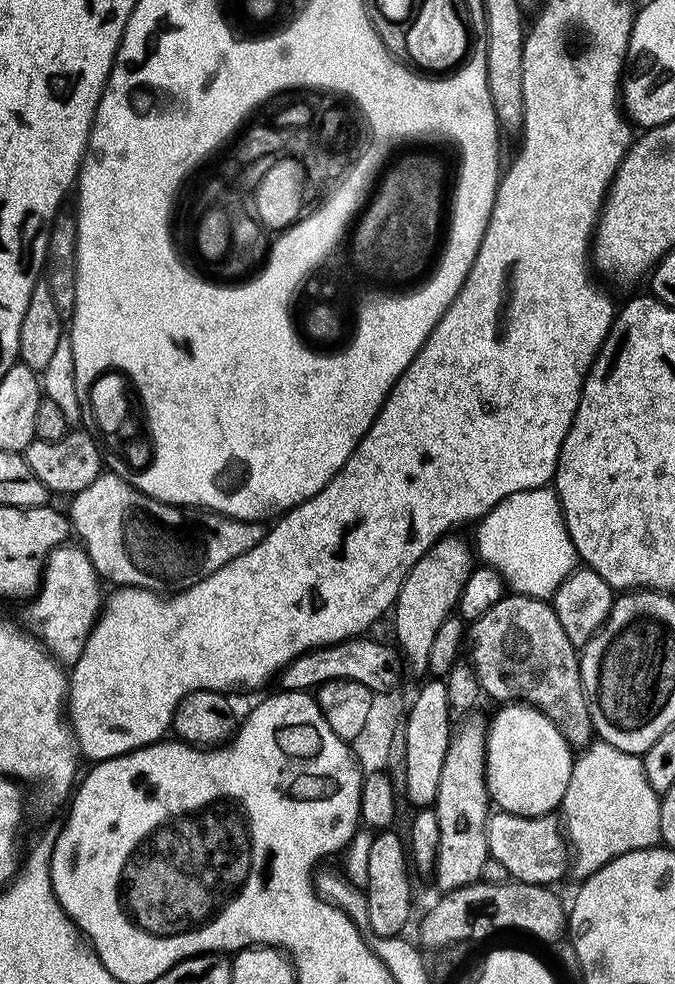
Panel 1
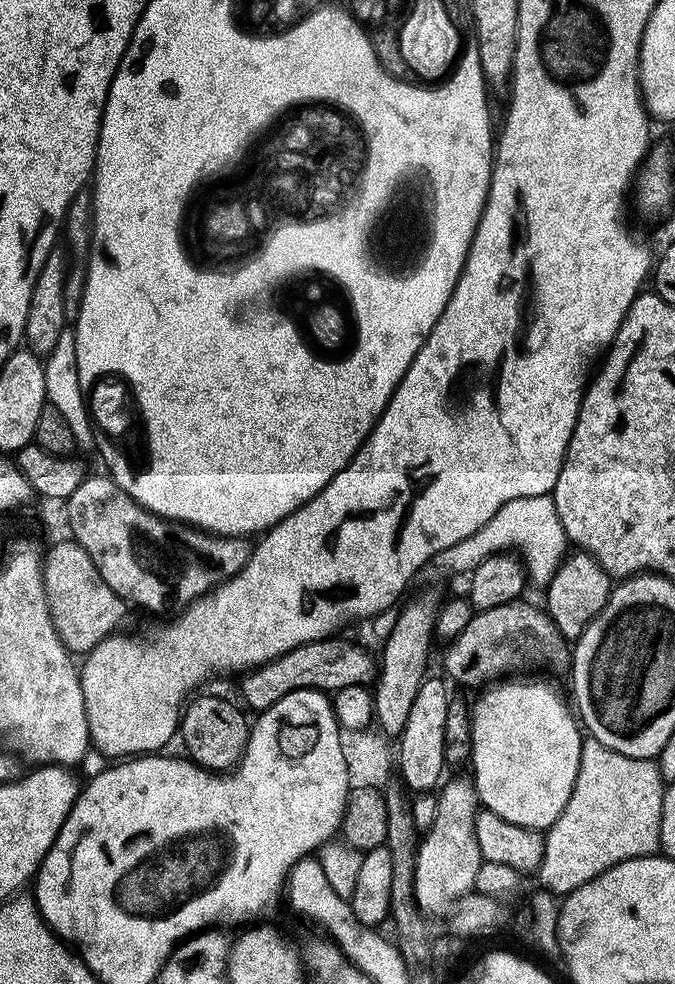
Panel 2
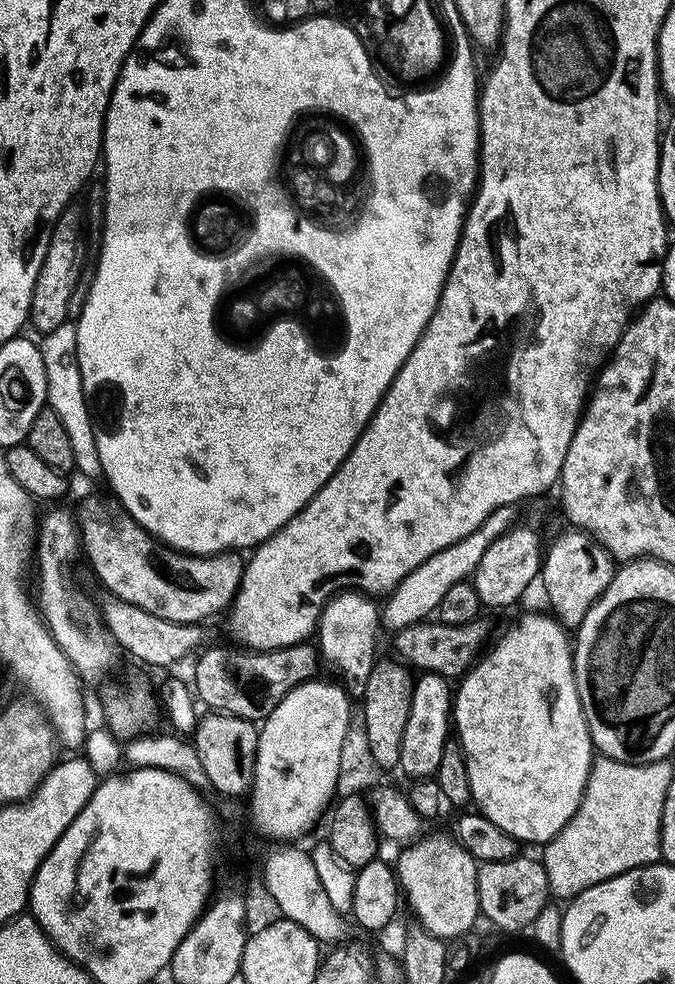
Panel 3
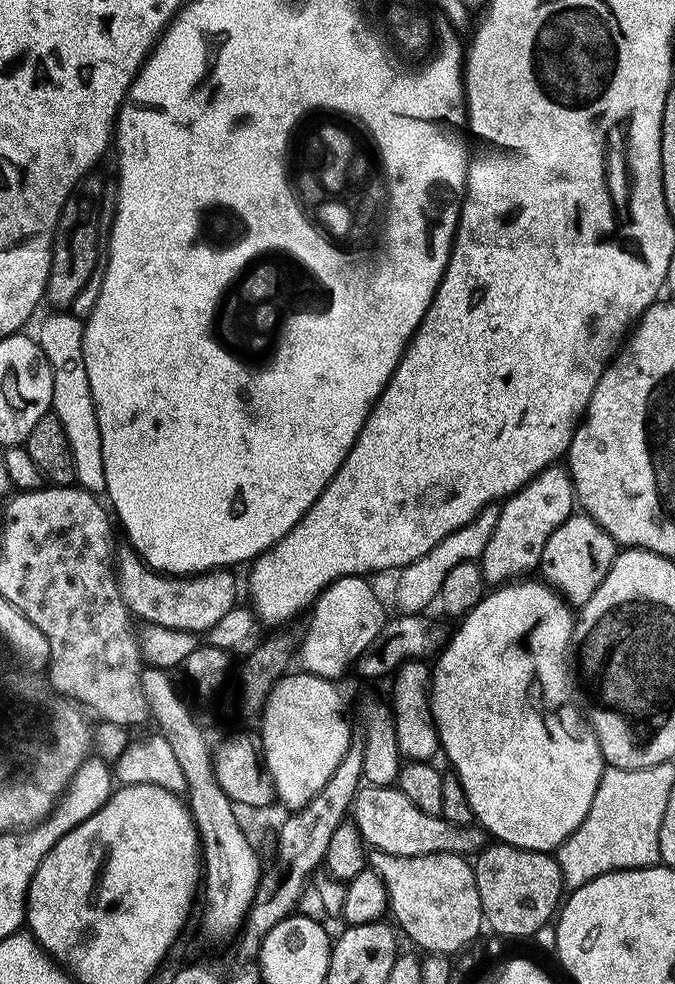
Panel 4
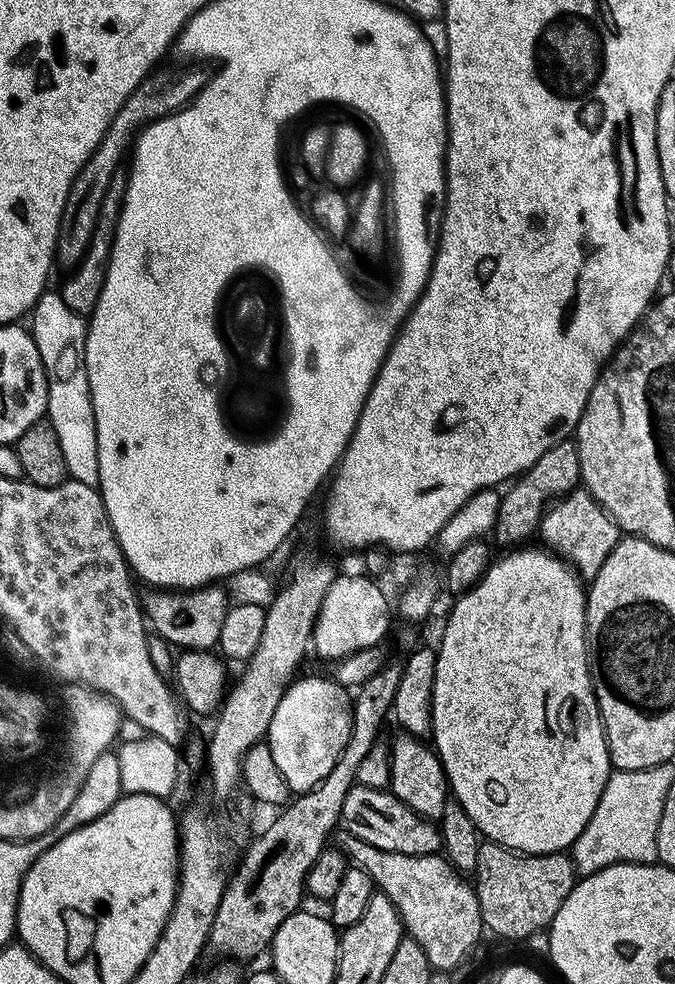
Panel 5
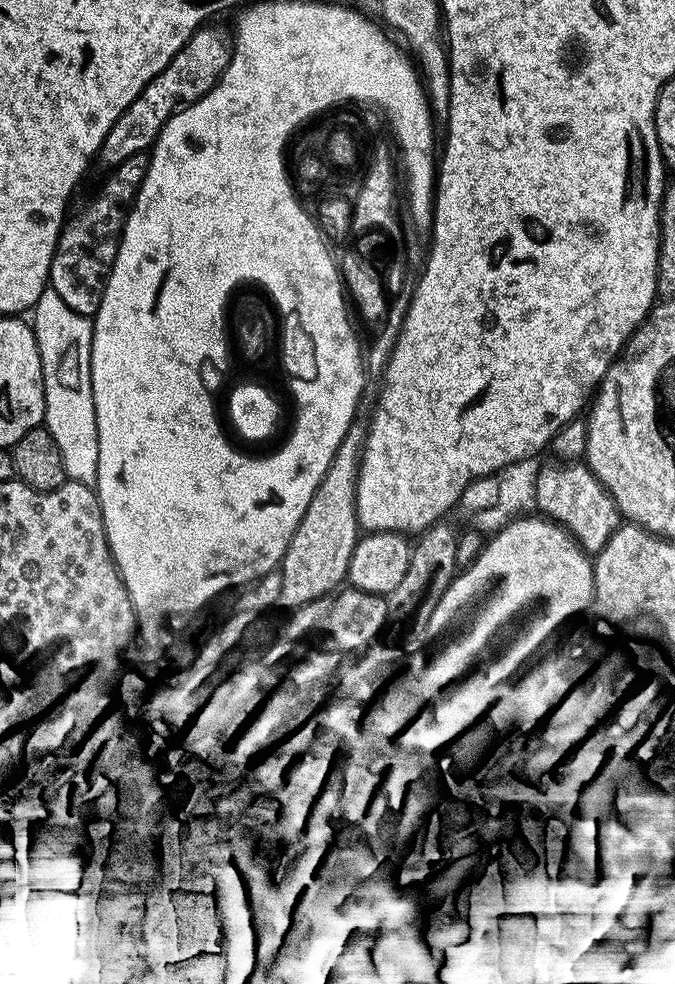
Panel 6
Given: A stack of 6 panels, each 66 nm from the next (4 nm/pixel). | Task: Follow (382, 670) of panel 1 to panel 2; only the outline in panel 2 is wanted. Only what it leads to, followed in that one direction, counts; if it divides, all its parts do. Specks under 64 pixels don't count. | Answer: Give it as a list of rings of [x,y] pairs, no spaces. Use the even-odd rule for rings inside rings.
[[[329,638],[306,642],[270,662],[253,668],[241,675],[240,692],[244,700],[259,714],[267,710],[274,702],[286,698],[294,690],[314,690],[325,694],[335,694],[344,687],[355,684],[371,685],[378,676],[378,660],[364,648],[351,644],[348,640]]]

